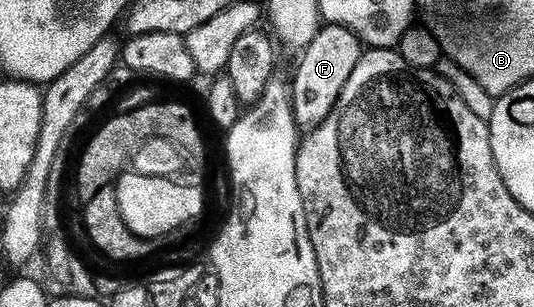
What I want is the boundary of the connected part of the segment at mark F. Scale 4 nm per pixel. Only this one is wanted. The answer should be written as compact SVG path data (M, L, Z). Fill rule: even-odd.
M340 24L319 25L317 32L307 46L301 47L298 67L294 70L294 79L289 79L290 107L294 113L294 122L303 131L309 132L321 124L324 116L332 112L356 60L364 52L364 44L351 30Z

